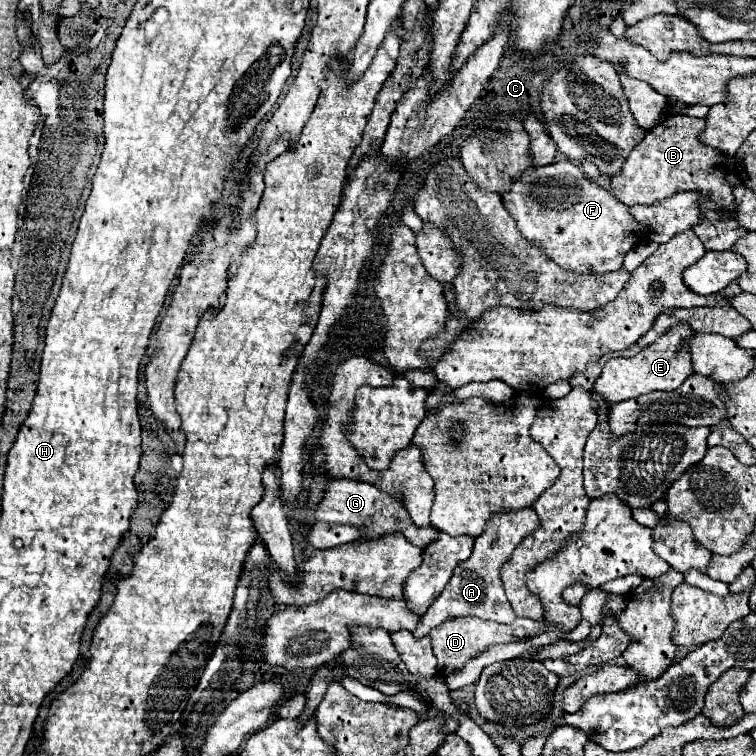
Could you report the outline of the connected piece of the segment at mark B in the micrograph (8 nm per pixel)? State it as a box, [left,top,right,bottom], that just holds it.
[612,116,748,250]

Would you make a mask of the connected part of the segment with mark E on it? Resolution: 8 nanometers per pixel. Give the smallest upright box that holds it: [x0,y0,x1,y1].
[594,322,694,404]

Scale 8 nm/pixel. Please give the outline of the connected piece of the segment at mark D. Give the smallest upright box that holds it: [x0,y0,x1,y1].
[430,616,566,678]

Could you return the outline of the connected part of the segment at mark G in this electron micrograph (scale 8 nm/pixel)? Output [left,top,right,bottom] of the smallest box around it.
[316,478,440,548]

